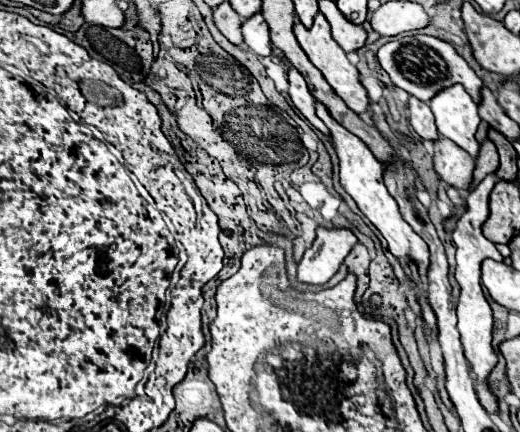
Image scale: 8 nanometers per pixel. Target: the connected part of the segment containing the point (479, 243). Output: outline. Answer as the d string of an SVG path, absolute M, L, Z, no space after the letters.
M491 172L485 176L485 180L469 192L467 196L467 208L465 214L459 218L455 230L453 230L453 242L457 246L457 272L455 278L461 284L461 296L459 296L459 304L457 304L457 328L461 332L461 342L465 348L465 356L473 366L473 372L479 378L479 386L477 386L477 396L483 404L483 408L487 412L497 412L497 404L495 404L495 396L493 392L487 388L487 376L491 372L491 368L497 364L497 356L491 348L491 328L493 328L493 316L491 316L491 306L483 294L481 288L481 262L485 258L493 258L493 260L503 260L503 256L499 254L499 250L495 248L495 244L491 240L487 240L481 232L481 226L485 222L485 218L489 216L489 192L493 190L493 186L497 184L497 174Z

